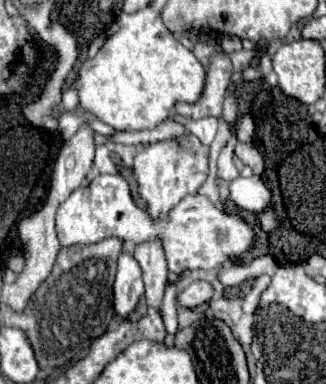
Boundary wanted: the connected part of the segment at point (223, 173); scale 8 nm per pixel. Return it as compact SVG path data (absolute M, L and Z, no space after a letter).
M232 131L232 137L228 139L228 143L222 147L220 151L220 157L218 157L218 171L216 171L216 177L218 179L224 179L224 181L232 181L236 179L240 173L232 161L232 155L234 155L234 145L236 145L236 133Z

